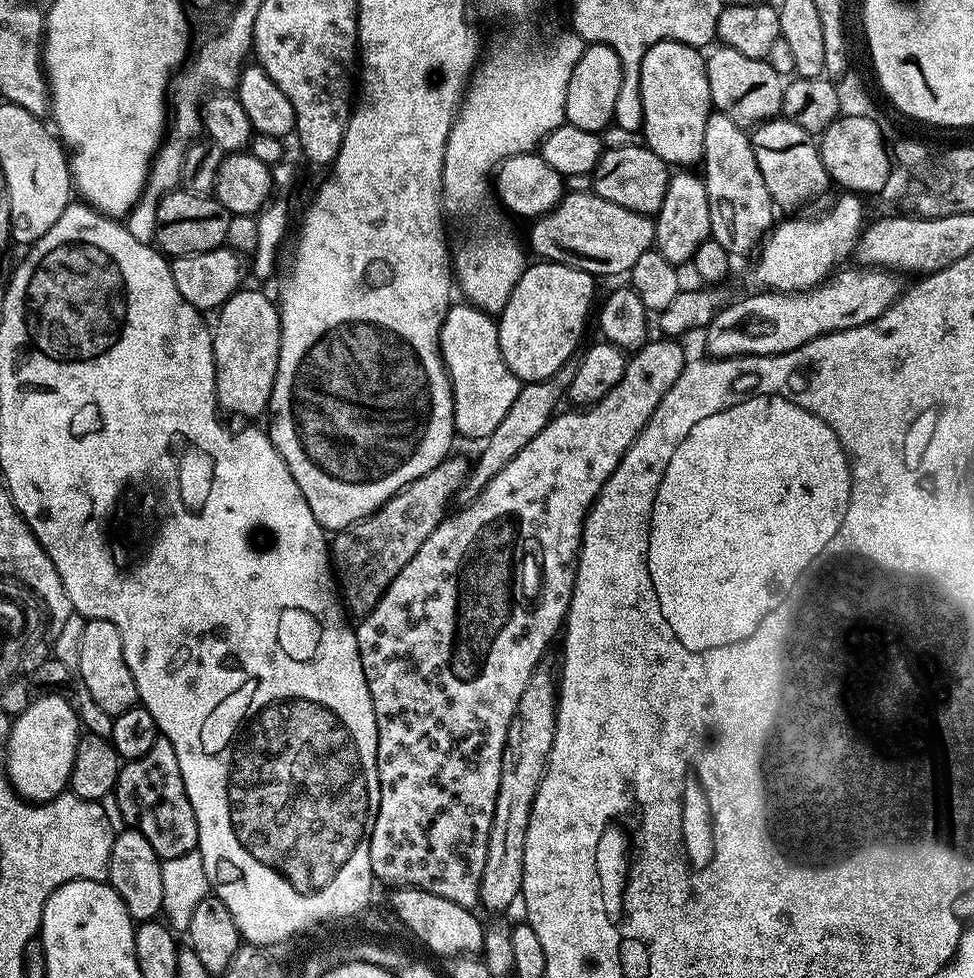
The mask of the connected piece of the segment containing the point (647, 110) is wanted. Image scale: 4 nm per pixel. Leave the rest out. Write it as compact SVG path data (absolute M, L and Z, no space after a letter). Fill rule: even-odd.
M663 40L650 46L640 63L640 101L644 111L643 143L669 166L699 165L704 155L706 122L713 111L705 53L677 40Z

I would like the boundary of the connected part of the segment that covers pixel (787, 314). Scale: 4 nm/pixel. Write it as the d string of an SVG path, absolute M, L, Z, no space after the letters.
M860 270L864 272L844 272L837 280L829 279L827 282L817 284L815 288L801 292L783 292L775 290L760 290L757 296L748 296L729 308L715 313L708 325L712 328L711 348L714 352L728 353L739 351L772 352L789 348L795 350L803 343L810 343L814 338L860 328L863 324L871 324L879 318L888 307L901 295L902 287L895 280L897 277L888 270Z

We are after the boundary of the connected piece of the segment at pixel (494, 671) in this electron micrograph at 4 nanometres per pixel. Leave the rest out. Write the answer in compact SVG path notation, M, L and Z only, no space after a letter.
M657 339L631 353L630 359L625 363L622 378L618 386L614 386L614 390L607 392L597 404L583 410L561 411L553 416L552 421L538 434L538 438L526 442L526 446L518 450L513 460L506 462L506 466L502 466L502 470L498 470L498 474L490 478L486 490L478 494L474 503L445 515L441 524L430 534L430 538L426 538L426 542L418 546L418 554L414 554L414 558L410 558L398 578L390 582L378 606L374 606L372 613L355 625L362 670L368 679L378 726L376 765L380 783L380 805L370 838L370 866L373 877L379 883L381 880L384 884L397 884L400 888L421 888L421 893L441 896L443 900L454 902L459 908L475 909L480 904L482 866L486 866L486 846L490 842L490 826L494 822L498 778L502 770L502 754L508 741L508 731L512 729L512 719L518 710L518 698L522 698L522 690L526 690L530 674L534 674L534 670L545 659L544 651L547 650L548 643L555 638L556 631L558 636L568 615L572 591L576 585L580 542L584 538L584 520L602 486L614 474L614 470L620 465L620 459L628 452L628 447L639 438L658 402L662 402L666 390L674 386L686 365L681 347L675 339Z

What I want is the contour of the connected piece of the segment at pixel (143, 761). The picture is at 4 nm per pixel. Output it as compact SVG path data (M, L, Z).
M162 734L157 735L154 746L142 754L142 758L127 761L121 767L120 776L116 780L114 801L116 808L124 815L125 825L135 826L148 839L150 846L160 855L161 861L178 858L198 848L198 822L194 818L194 806L190 806L190 798L186 794L186 786L182 782L182 770L178 770L178 754L174 754L174 746Z

